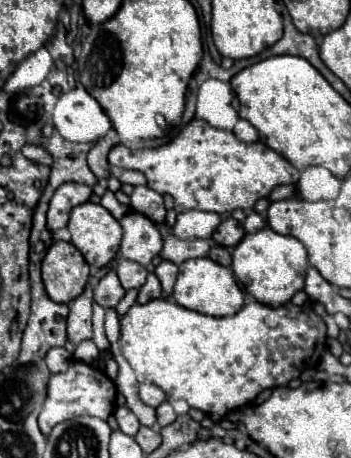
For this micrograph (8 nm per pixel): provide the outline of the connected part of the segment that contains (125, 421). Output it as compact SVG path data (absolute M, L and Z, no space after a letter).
M116 407L114 415L118 419L118 425L120 425L122 433L126 433L126 435L136 435L138 433L140 421L138 421L138 417L128 407Z

